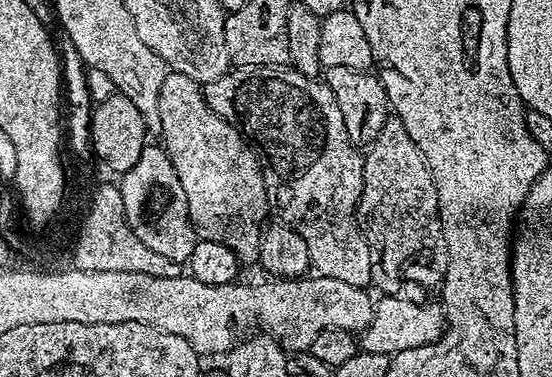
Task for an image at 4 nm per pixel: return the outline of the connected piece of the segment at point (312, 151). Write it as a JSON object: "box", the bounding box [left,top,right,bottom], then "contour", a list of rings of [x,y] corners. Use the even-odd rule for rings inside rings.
{"box":[204,65,372,287],"contour":[[[273,65],[231,68],[220,79],[205,85],[204,92],[208,107],[226,121],[237,123],[252,142],[262,162],[266,200],[273,208],[274,205],[278,208],[282,216],[279,218],[291,225],[296,235],[304,238],[304,243],[308,243],[313,272],[320,277],[352,283],[352,287],[369,286],[372,275],[370,245],[360,228],[356,212],[362,194],[364,157],[350,141],[348,127],[344,127],[344,115],[340,115],[340,107],[336,107],[336,95],[332,95],[330,88],[321,80],[305,77],[293,67]]]}

